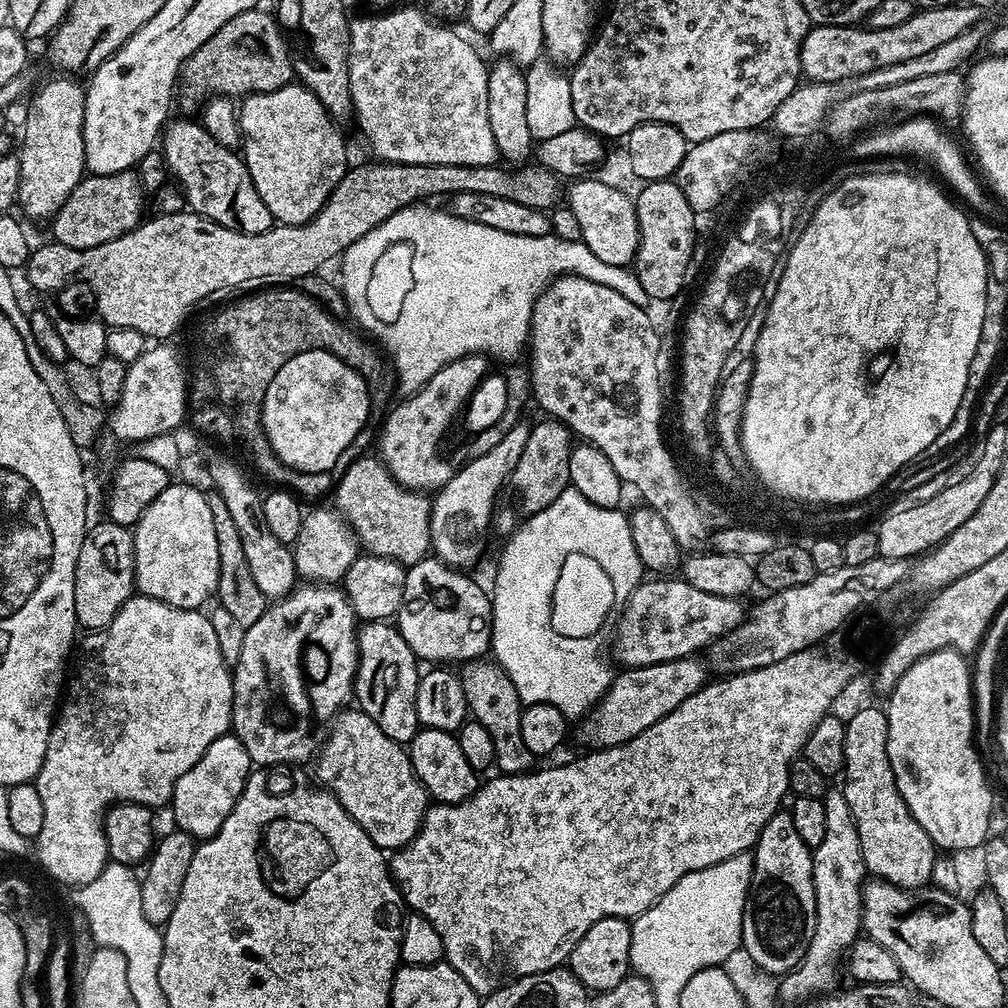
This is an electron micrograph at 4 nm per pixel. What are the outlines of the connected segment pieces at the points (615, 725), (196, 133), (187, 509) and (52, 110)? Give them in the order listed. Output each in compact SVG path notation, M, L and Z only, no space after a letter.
M685 658L683 660L671 660L670 662L658 662L641 668L624 668L613 679L612 685L606 690L606 694L594 705L592 711L579 721L580 740L592 750L601 748L613 748L622 742L630 742L646 726L654 726L670 710L682 706L690 694L694 694L709 683L710 672L700 658Z
M175 120L163 129L162 159L167 171L177 176L179 187L186 193L187 207L242 234L262 234L273 228L270 210L266 210L266 202L258 198L258 190L254 190L250 170L243 159L233 149L214 142L203 123Z
M169 483L166 490L162 490L162 494L158 494L158 498L154 498L154 502L150 502L150 506L146 506L146 510L140 515L140 521L134 525L134 550L136 551L136 587L135 591L142 596L149 596L155 600L166 602L170 606L178 606L179 608L195 608L199 609L200 604L204 604L216 591L218 582L220 581L220 559L218 558L218 534L214 534L214 514L210 514L210 502L205 493L200 493L192 484L176 484Z
M56 74L53 80L41 86L40 93L28 108L24 141L18 144L21 168L18 204L32 220L51 221L66 198L70 198L74 186L78 186L86 175L82 138L86 88L76 80L79 79L68 74Z

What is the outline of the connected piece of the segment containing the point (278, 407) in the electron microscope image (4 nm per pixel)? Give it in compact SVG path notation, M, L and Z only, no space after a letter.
M310 350L290 358L278 374L266 386L264 401L260 407L260 426L274 454L286 466L300 472L331 473L332 467L344 456L344 451L360 436L360 431L368 424L368 415L373 415L372 399L368 397L368 383L342 358L326 350Z

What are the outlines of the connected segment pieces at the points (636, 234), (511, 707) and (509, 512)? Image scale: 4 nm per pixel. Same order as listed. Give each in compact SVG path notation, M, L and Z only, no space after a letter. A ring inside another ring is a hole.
M573 179L566 188L566 206L574 210L582 225L582 240L590 250L594 250L594 254L598 254L598 258L602 258L602 262L610 262L610 266L631 265L640 248L640 223L635 199L604 180L588 179Z
M481 658L463 665L462 679L464 693L471 719L476 720L486 730L490 730L490 738L494 738L496 751L495 767L501 773L518 776L533 771L534 758L530 750L526 750L526 742L522 742L522 705L518 698L518 690L514 690L514 682L500 669L500 665Z
M540 418L535 425L529 427L526 447L522 450L522 458L514 466L514 470L506 481L506 493L512 504L501 503L494 512L494 528L503 534L516 531L522 518L527 518L546 510L558 494L562 494L569 487L570 454L574 447L573 433L566 425L551 418ZM504 504L504 505L503 505Z

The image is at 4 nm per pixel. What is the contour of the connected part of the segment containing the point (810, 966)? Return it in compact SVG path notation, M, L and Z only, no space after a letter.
M843 791L824 793L826 810L826 835L822 843L812 849L812 881L816 899L816 925L814 938L806 950L799 968L787 973L779 981L779 999L807 1001L821 993L830 993L837 987L836 975L842 972L836 963L845 959L846 953L862 936L864 911L862 885L866 869L862 858L862 846L858 842L858 826L853 822L850 806Z

